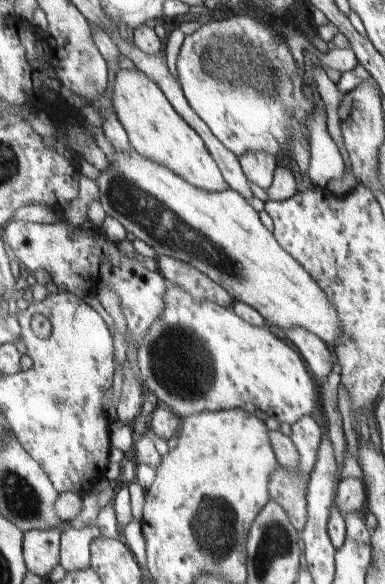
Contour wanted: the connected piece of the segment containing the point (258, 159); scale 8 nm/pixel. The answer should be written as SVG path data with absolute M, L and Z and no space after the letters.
M247 151L240 156L240 163L247 178L265 191L274 181L278 160L273 153L265 151Z

